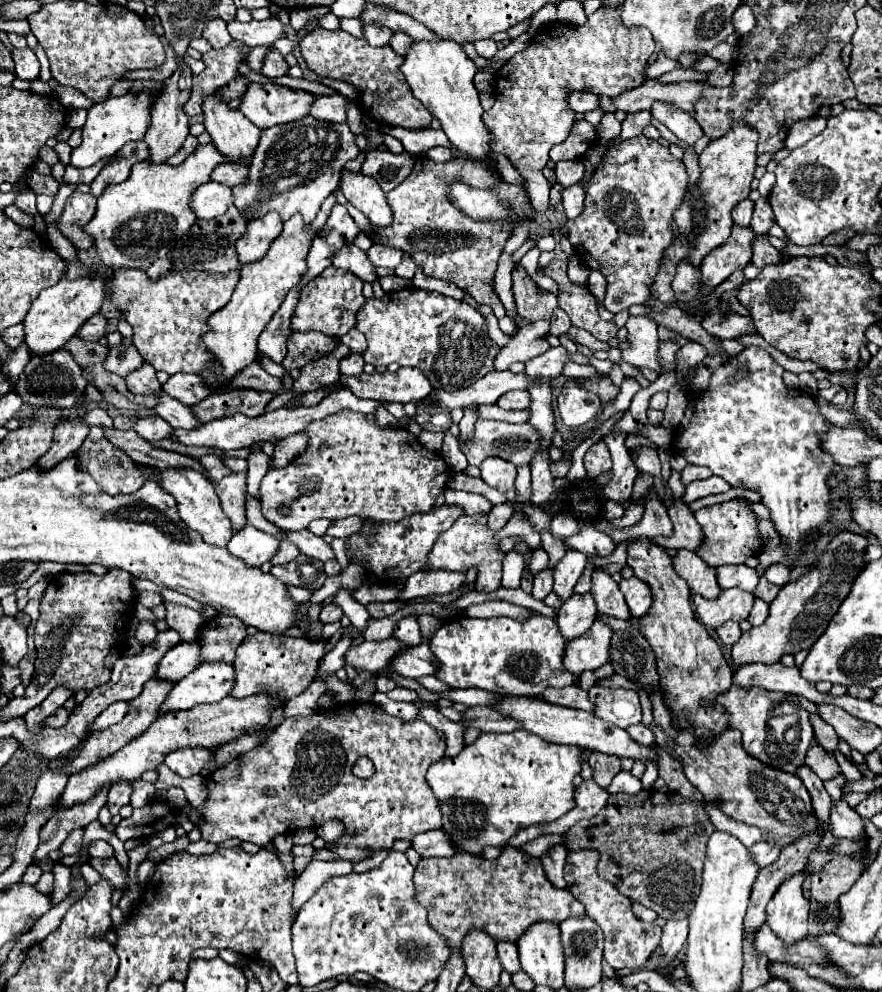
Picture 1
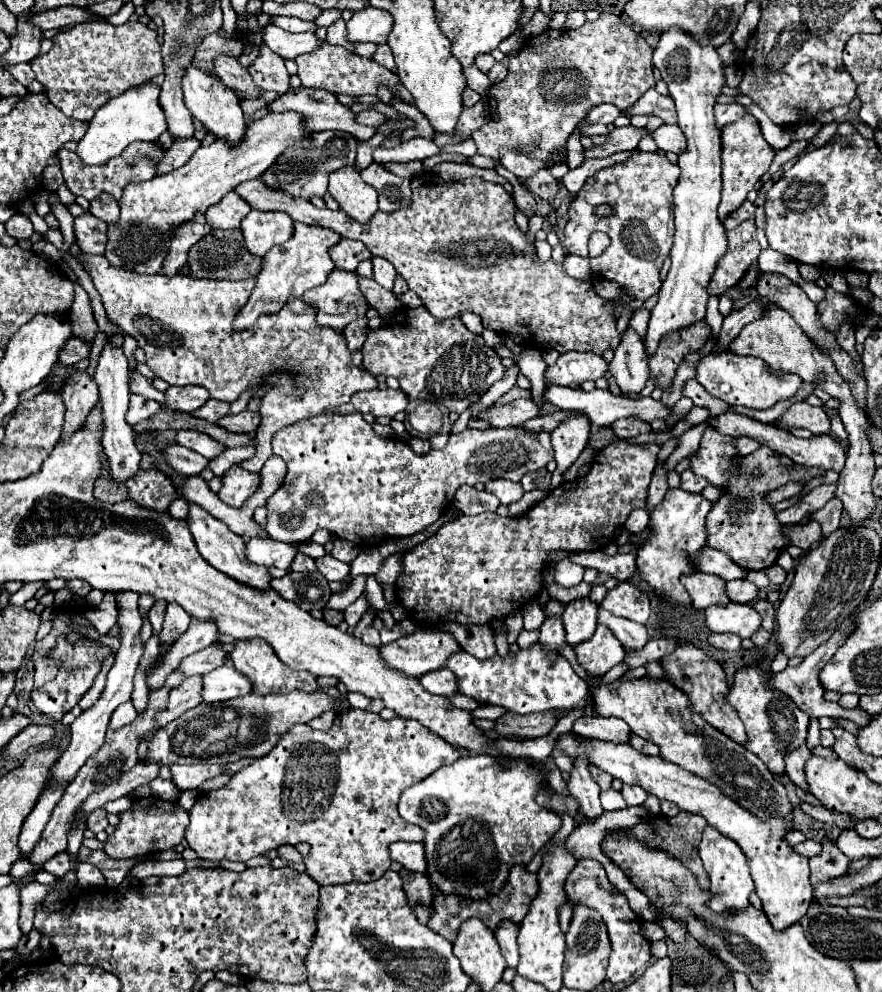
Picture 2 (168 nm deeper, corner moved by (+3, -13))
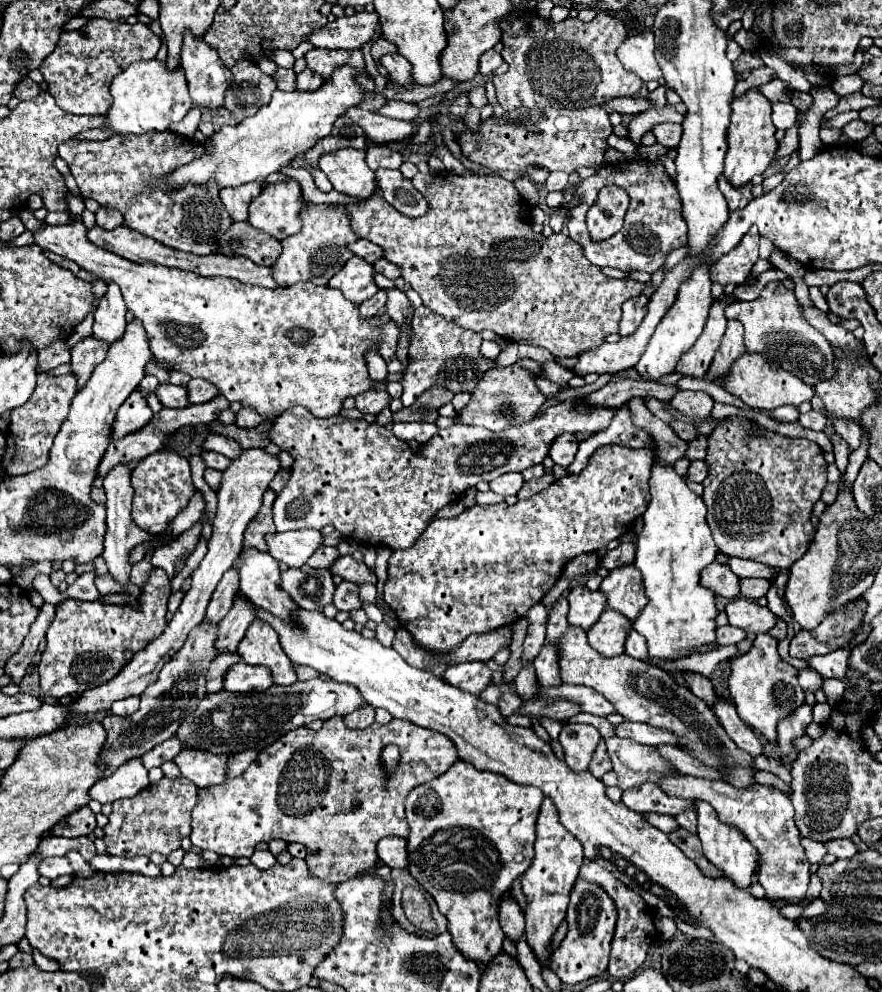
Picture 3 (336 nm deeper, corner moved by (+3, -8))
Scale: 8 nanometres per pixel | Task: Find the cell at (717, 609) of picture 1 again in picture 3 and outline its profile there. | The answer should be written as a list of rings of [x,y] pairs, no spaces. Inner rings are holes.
[[[733,599],[725,605],[725,613],[729,617],[729,625],[739,627],[747,633],[767,633],[775,625],[775,615],[761,607],[757,601]]]

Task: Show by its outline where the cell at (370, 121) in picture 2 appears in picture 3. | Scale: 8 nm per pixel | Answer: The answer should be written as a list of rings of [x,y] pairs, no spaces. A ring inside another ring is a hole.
[[[387,101],[375,113],[393,119],[415,119],[419,115],[419,107],[415,103],[405,103],[405,101]]]

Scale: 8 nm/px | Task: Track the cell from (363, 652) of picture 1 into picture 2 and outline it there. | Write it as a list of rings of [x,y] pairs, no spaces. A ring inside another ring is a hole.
[[[415,630],[409,636],[403,636],[391,644],[381,646],[383,660],[407,674],[407,676],[423,676],[425,672],[433,672],[437,668],[445,668],[445,660],[459,648],[461,644],[453,638],[453,634],[443,630]]]

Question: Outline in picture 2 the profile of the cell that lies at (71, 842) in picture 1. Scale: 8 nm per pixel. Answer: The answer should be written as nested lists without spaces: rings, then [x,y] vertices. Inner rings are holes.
[[[61,852],[57,856],[53,856],[51,860],[47,860],[43,864],[43,870],[47,870],[49,874],[53,874],[55,878],[63,878],[69,870],[71,870],[71,862],[69,862],[69,854]]]

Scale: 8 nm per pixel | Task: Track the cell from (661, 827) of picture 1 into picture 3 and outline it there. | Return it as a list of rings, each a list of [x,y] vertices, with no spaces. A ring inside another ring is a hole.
[[[679,827],[677,831],[669,833],[669,839],[701,869],[703,875],[707,875],[707,877],[721,877],[721,871],[717,871],[717,867],[713,867],[713,865],[705,859],[703,851],[701,851],[701,841],[699,841],[697,833],[691,833],[691,831]]]

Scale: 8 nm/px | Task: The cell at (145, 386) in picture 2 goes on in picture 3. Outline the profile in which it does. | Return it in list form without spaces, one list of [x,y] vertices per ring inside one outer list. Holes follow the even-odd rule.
[[[163,383],[155,389],[155,395],[163,403],[163,407],[187,407],[189,405],[187,395],[185,395],[185,387]]]

